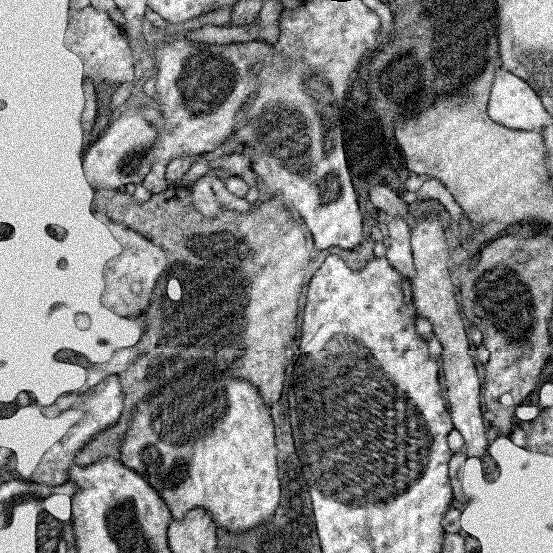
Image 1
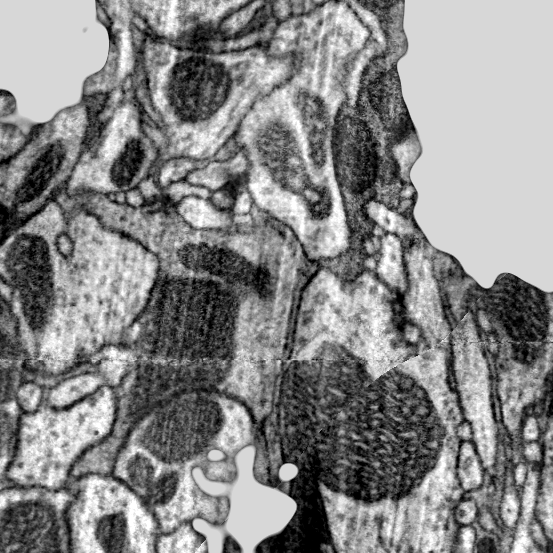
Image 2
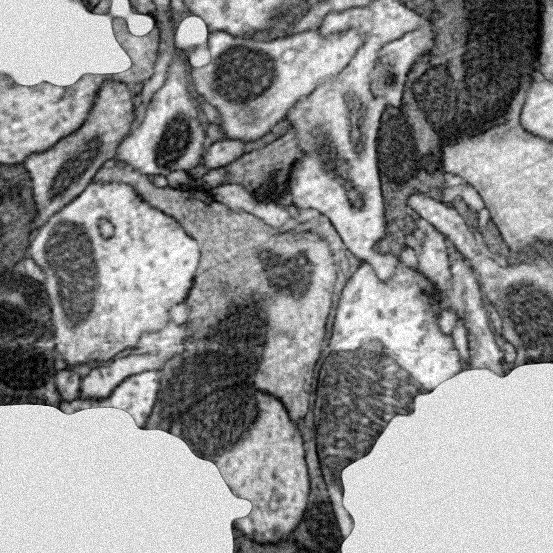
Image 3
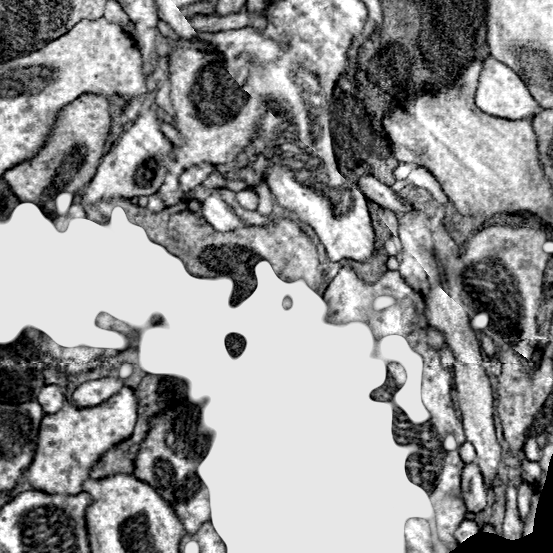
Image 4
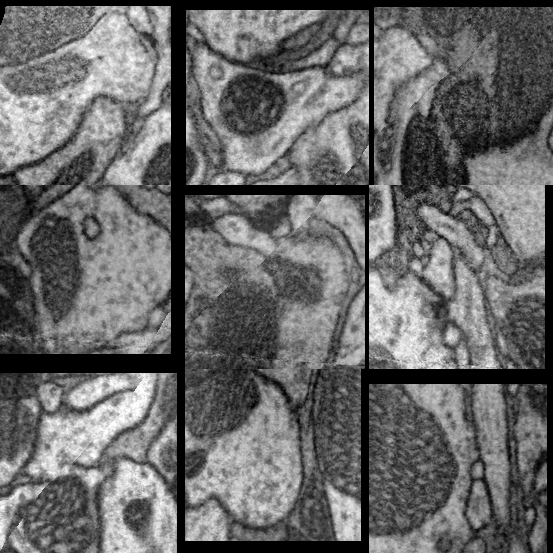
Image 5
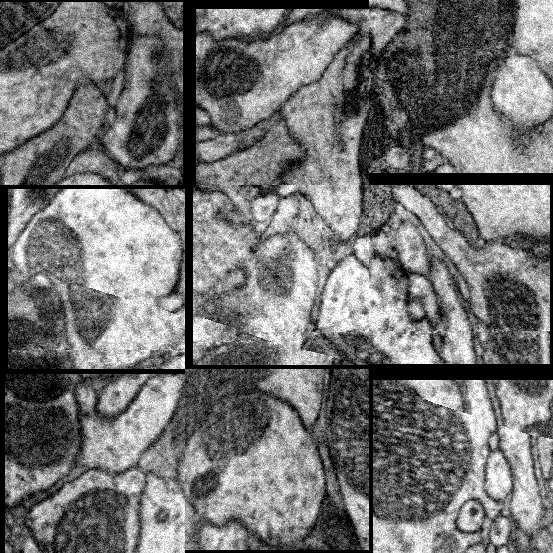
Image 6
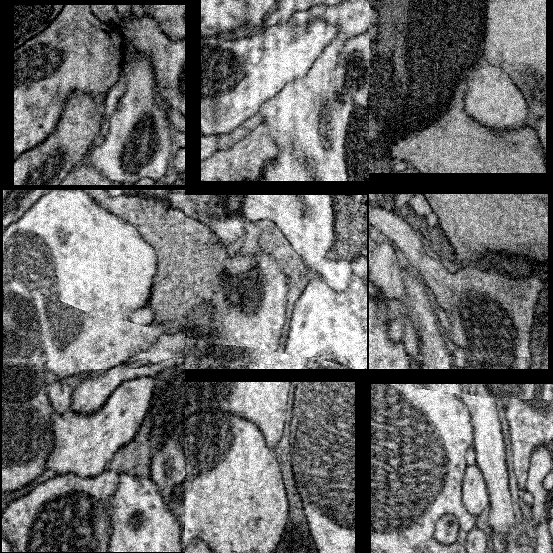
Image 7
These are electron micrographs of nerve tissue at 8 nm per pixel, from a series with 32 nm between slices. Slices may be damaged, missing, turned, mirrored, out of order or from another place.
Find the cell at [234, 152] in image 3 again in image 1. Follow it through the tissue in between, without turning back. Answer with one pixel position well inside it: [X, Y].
[177, 170]

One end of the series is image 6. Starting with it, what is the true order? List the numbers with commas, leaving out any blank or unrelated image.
6, 7, 3, 5, 2, 4, 1

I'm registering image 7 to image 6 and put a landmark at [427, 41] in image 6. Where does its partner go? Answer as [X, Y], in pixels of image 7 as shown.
[399, 53]

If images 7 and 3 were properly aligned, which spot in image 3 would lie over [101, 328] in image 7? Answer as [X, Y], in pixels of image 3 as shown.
[111, 313]

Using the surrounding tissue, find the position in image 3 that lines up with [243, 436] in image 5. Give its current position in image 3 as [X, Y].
[246, 448]

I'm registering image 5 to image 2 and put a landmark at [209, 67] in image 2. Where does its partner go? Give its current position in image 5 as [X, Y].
[263, 85]

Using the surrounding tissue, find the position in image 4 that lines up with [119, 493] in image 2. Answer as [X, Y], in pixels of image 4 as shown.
[142, 496]

